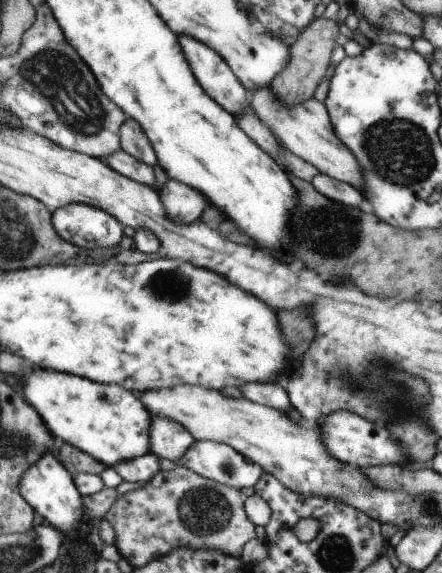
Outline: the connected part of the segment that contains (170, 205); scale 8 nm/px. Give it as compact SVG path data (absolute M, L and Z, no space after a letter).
M169 179L161 189L163 204L166 205L167 214L175 216L185 224L191 224L203 216L209 208L209 198L203 192L185 186L181 182Z

